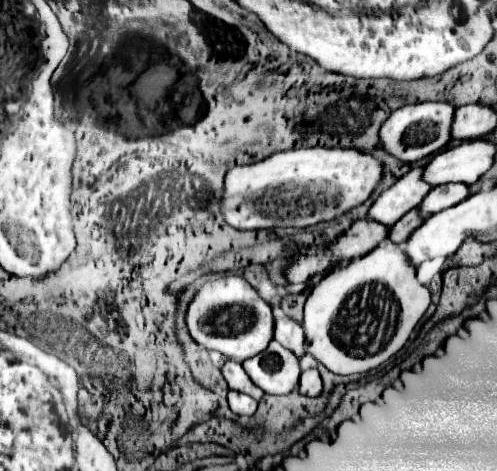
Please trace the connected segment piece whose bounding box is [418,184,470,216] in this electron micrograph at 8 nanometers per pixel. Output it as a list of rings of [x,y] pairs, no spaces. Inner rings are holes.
[[[444,184],[444,186],[436,186],[418,208],[424,210],[426,216],[430,216],[430,214],[436,214],[450,206],[456,206],[458,202],[466,200],[468,196],[470,196],[468,184]]]

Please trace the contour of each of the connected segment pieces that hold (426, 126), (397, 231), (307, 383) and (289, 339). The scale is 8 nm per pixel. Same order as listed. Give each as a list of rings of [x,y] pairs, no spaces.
[[[444,100],[402,106],[394,110],[380,128],[382,146],[386,148],[386,152],[394,154],[404,162],[416,162],[420,158],[426,158],[428,154],[442,150],[452,140],[452,112],[456,112],[456,106]]]
[[[410,210],[406,216],[402,216],[392,228],[390,228],[390,240],[400,244],[400,242],[406,242],[408,236],[418,228],[418,224],[422,224],[426,220],[426,216],[420,216],[420,212]]]
[[[316,368],[302,372],[302,376],[300,376],[300,394],[308,396],[308,398],[314,398],[314,396],[322,394],[322,380],[320,380],[320,374],[318,374]]]
[[[276,312],[274,316],[276,320],[276,328],[274,328],[274,338],[288,350],[292,350],[298,358],[302,358],[306,354],[306,338],[304,338],[304,332],[302,332],[302,326],[284,316],[282,312]]]

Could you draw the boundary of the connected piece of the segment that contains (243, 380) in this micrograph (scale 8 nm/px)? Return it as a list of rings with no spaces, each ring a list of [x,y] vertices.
[[[228,360],[226,364],[224,364],[224,368],[222,368],[222,374],[224,374],[224,378],[226,378],[226,382],[228,382],[228,386],[230,386],[230,390],[236,390],[236,392],[244,392],[244,394],[248,394],[248,396],[252,396],[254,400],[262,400],[262,396],[264,396],[264,392],[248,378],[248,374],[244,372],[244,368],[240,366],[240,364],[236,364],[236,362],[232,362],[232,360]]]

